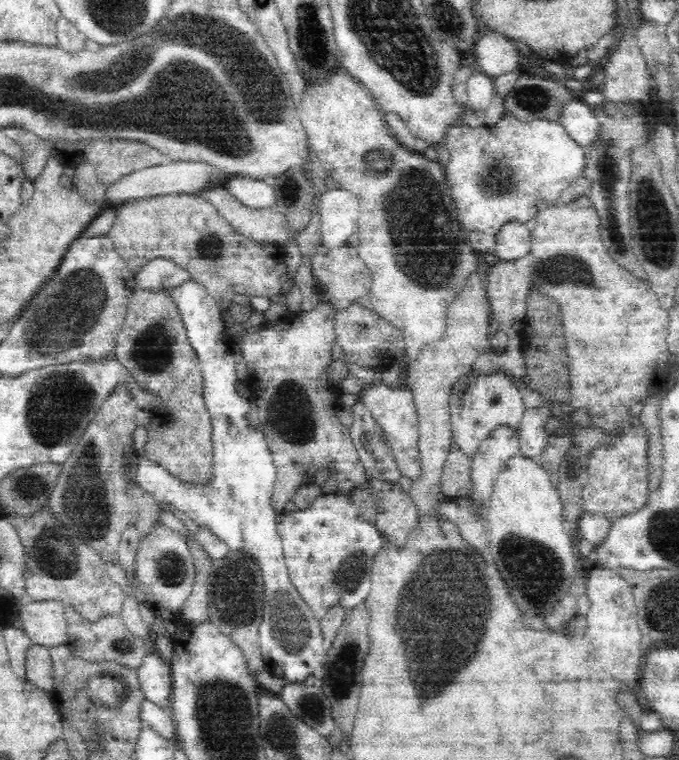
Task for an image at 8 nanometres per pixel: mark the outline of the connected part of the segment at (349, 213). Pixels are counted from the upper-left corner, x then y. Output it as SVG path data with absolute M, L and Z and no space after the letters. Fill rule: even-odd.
M346 189L328 190L322 193L321 196L322 236L320 239L328 248L336 248L347 243L347 238L356 230L358 201L356 195Z

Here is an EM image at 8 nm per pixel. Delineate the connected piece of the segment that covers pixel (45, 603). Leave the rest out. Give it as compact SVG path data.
M58 599L24 600L20 618L24 630L34 643L58 646L68 640L68 622L63 611L65 604Z

